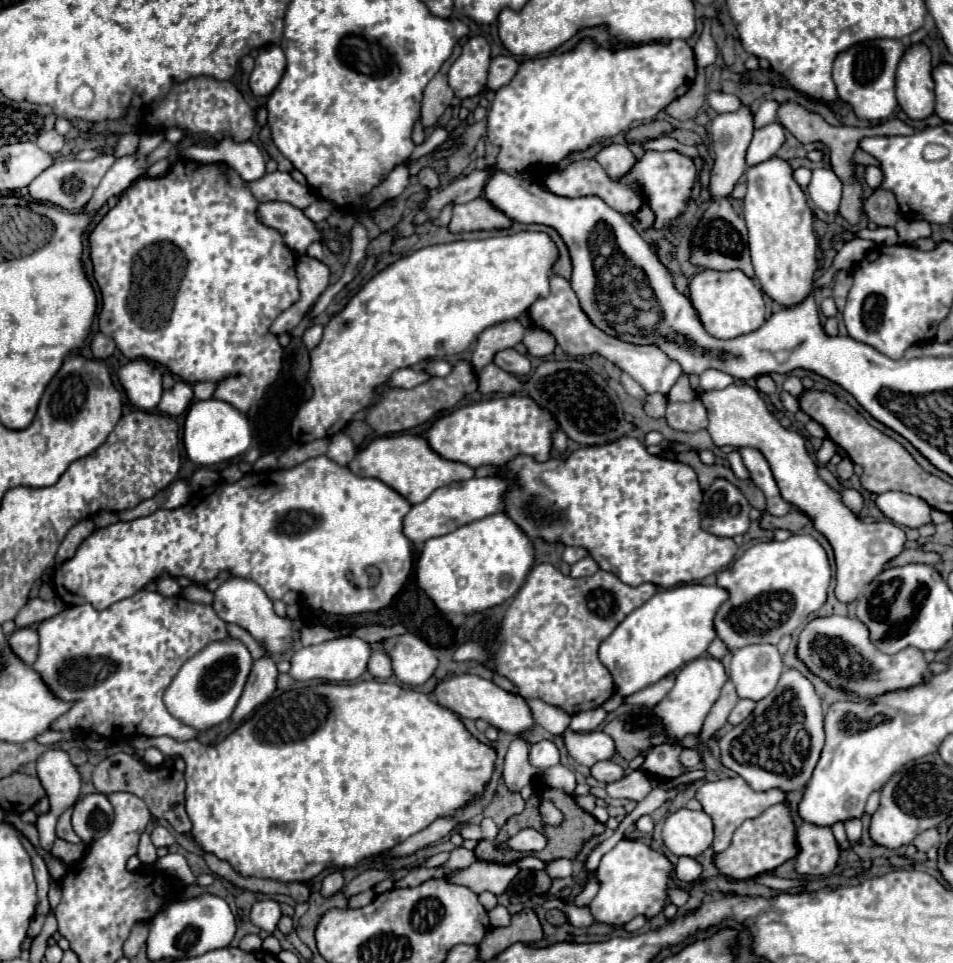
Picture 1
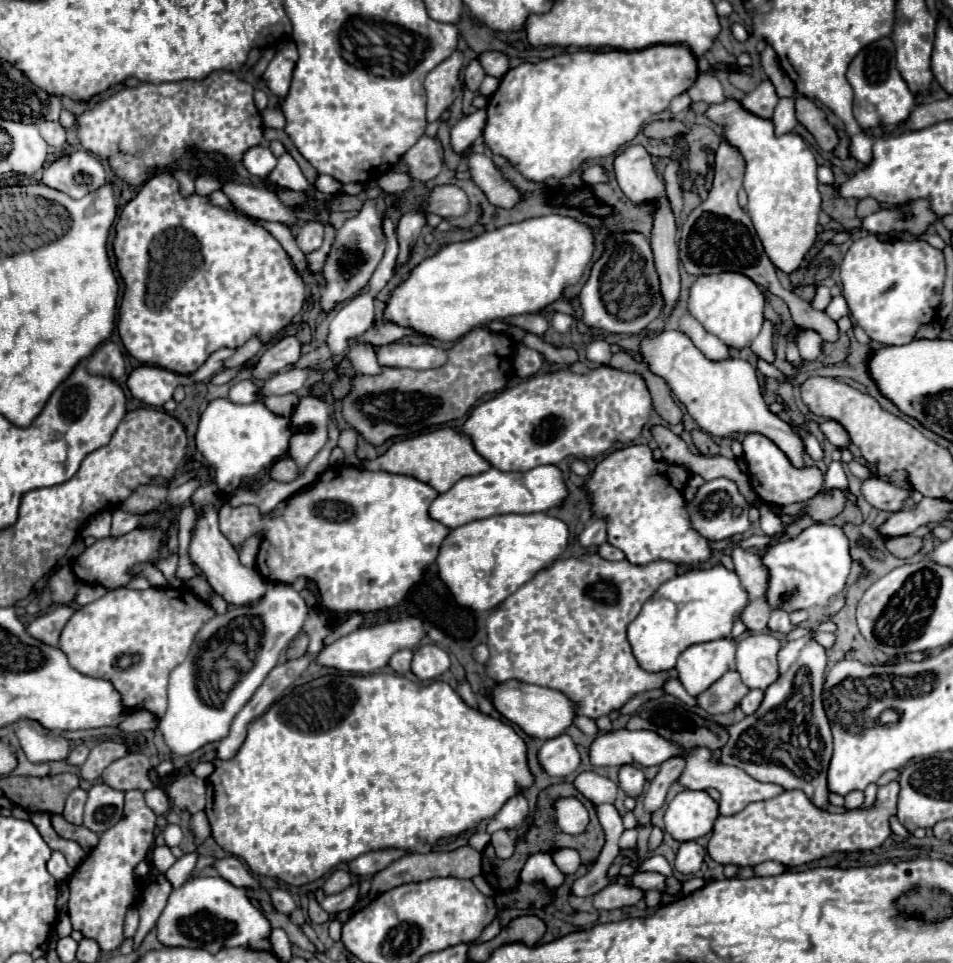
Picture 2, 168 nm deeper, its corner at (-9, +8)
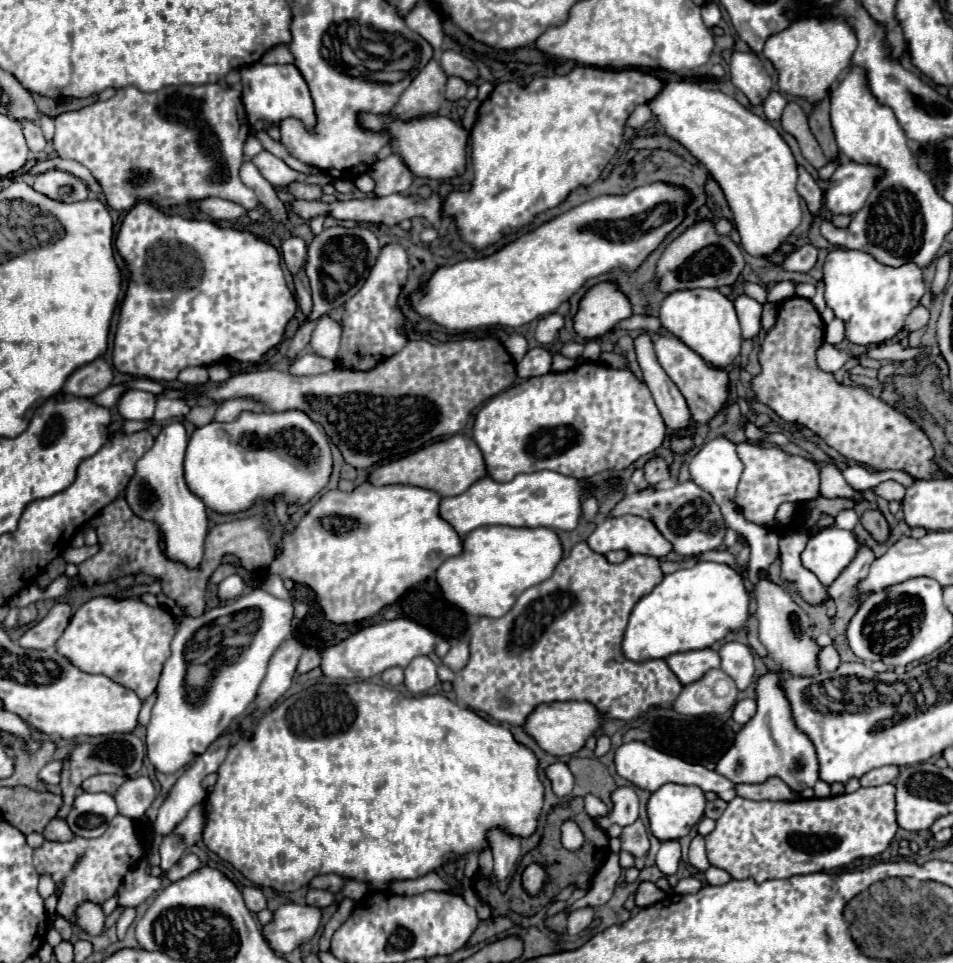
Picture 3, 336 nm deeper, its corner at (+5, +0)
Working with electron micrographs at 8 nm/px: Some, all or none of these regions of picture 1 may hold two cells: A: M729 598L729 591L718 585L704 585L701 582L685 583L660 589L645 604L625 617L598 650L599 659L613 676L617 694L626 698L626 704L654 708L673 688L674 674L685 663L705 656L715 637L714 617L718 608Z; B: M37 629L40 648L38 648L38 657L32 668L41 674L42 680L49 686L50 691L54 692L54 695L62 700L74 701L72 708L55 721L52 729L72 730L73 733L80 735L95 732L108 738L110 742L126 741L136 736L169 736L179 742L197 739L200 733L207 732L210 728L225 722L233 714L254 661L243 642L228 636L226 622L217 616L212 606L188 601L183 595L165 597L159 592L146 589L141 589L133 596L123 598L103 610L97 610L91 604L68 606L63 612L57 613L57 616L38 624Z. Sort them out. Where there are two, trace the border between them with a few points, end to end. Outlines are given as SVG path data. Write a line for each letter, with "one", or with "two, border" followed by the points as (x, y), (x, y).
A: two, border (673, 675), (666, 675), (655, 683), (625, 697)
B: two, border (228, 636), (209, 641), (191, 656), (178, 669), (162, 694), (166, 709), (199, 733)

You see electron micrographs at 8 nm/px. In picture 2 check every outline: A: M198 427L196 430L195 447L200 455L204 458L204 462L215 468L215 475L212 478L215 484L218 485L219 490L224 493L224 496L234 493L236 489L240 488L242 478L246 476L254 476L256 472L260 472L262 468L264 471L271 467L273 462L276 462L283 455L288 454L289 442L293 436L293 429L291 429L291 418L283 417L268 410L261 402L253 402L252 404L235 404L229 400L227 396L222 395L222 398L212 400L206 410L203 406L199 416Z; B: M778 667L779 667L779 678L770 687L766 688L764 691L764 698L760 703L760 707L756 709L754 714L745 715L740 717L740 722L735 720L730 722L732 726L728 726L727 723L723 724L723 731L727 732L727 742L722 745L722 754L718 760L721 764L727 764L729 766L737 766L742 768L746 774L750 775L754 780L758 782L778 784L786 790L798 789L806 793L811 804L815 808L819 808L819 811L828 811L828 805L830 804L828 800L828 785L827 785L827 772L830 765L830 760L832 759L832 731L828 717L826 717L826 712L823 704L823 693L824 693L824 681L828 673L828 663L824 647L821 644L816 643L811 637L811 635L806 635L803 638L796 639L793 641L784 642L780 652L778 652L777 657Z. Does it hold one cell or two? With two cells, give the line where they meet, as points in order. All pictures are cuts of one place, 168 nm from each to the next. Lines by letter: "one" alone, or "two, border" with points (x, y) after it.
A: one
B: one

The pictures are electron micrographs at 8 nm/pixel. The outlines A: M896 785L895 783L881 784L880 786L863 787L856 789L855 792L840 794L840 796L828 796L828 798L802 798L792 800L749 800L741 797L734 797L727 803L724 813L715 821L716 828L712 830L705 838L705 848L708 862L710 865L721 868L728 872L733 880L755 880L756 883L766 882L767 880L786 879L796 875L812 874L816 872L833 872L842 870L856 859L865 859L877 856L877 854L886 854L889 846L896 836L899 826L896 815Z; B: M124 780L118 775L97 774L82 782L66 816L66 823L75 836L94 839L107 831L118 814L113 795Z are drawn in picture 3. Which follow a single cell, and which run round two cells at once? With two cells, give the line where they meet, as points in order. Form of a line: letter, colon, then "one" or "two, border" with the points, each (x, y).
A: one
B: two, border (80, 791), (103, 791), (112, 795)

